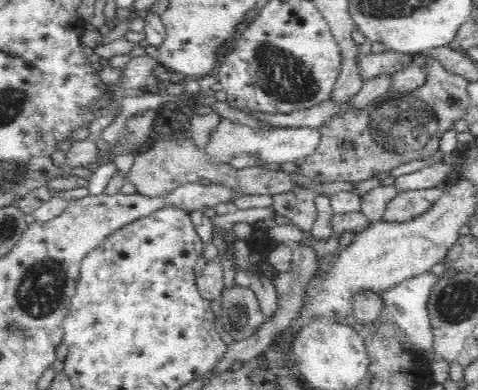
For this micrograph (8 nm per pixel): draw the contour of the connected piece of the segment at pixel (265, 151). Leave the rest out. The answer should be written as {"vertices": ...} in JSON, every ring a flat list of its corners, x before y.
{"vertices":[[222,117,216,129,210,134,206,153,211,162,227,164,240,154,254,154,258,164,283,164,283,162,300,163,306,156,313,154,320,141,320,129,273,127,269,130,255,129,251,126,233,122]]}

